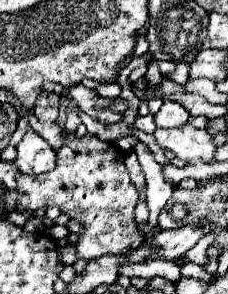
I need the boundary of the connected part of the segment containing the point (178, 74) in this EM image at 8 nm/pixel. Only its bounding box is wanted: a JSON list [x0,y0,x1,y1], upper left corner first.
[166,62,189,84]

